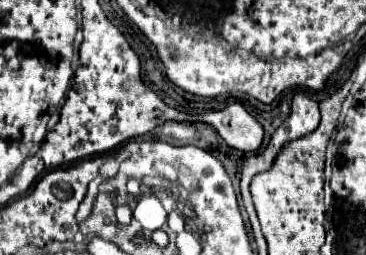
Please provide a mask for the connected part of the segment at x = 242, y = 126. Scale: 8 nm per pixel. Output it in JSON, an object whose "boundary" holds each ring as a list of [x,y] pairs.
{"boundary":[[[240,103],[228,105],[222,111],[207,111],[200,121],[212,125],[228,147],[238,151],[258,151],[264,139],[262,125]]]}

